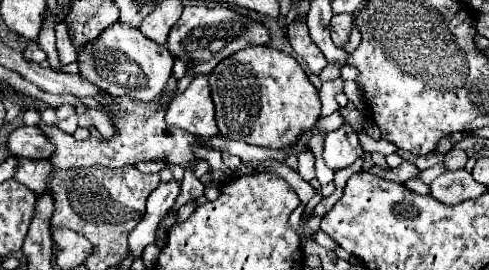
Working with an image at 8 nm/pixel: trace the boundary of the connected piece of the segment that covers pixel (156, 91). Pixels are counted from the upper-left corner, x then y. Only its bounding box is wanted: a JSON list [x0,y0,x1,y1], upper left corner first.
[78,23,172,101]

